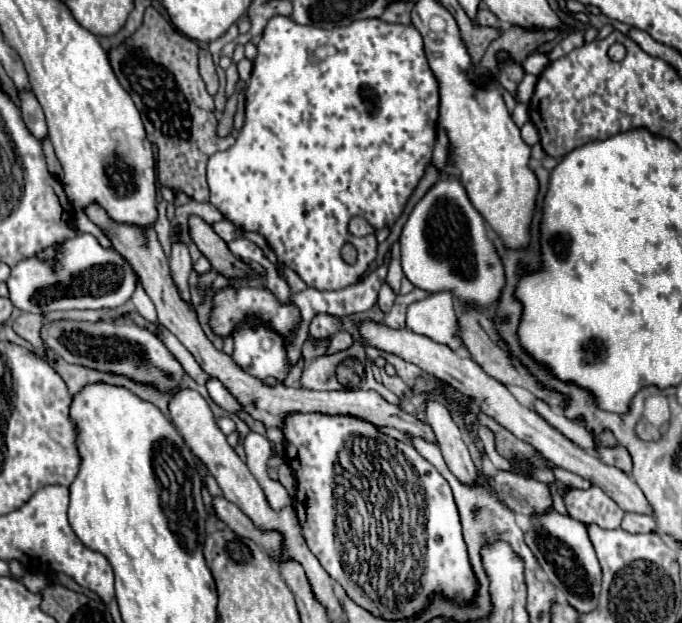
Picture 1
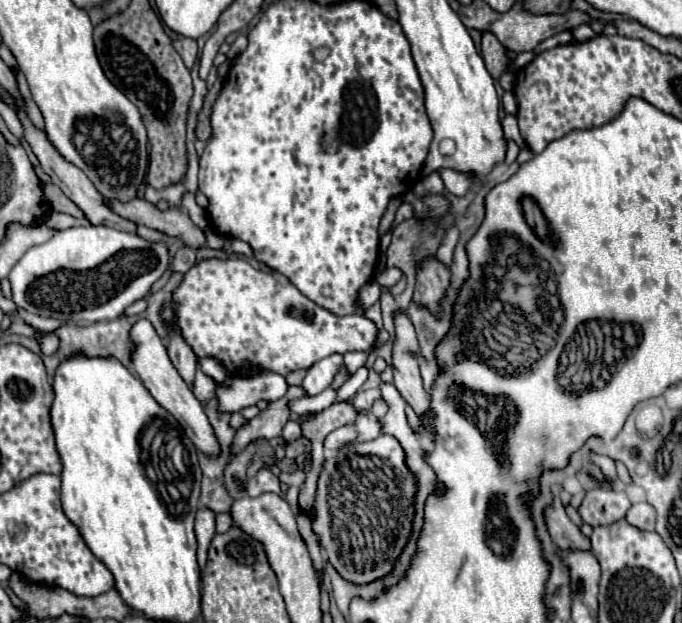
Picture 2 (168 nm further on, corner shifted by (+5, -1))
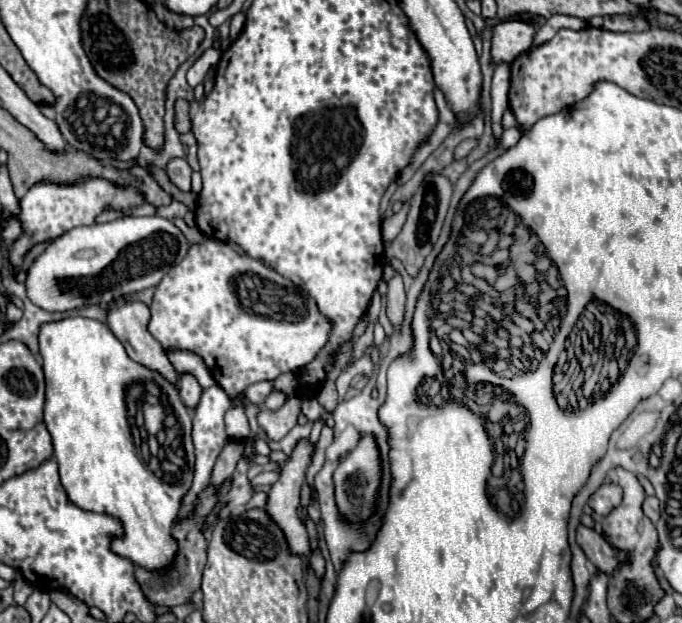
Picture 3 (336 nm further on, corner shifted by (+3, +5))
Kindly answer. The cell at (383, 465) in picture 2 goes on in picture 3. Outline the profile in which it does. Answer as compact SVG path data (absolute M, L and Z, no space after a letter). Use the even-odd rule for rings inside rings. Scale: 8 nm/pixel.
M363 436L357 444L357 448L353 448L347 458L339 464L339 468L335 470L335 484L337 484L337 504L341 510L341 516L347 520L357 520L357 518L367 518L373 514L373 506L375 506L375 498L377 498L377 488L381 482L381 462L379 462L379 452L377 452L377 444L373 440L373 436Z

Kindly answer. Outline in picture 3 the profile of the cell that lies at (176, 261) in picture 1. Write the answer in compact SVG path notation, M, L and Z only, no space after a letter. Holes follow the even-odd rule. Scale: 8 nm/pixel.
M183 374L181 380L179 380L179 392L181 392L181 398L183 398L185 406L187 406L189 410L193 410L193 408L199 404L199 398L201 398L203 388L199 386L199 382L197 382L193 376Z

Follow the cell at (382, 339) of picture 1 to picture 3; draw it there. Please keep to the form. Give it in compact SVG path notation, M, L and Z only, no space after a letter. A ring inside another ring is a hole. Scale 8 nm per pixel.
M207 238L201 244L193 244L187 256L171 268L171 272L157 284L151 302L151 320L147 330L163 346L163 350L189 350L203 358L211 370L215 382L231 398L231 408L225 414L225 428L229 440L245 442L253 438L247 416L243 412L241 394L247 386L263 380L273 380L279 374L293 372L311 362L319 350L327 344L331 322L321 316L315 300L291 280L283 278L263 262L237 254L229 244Z

